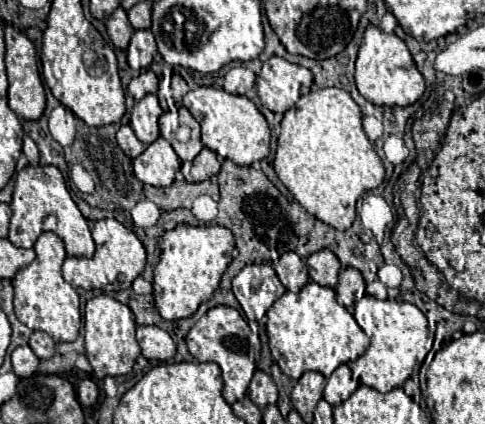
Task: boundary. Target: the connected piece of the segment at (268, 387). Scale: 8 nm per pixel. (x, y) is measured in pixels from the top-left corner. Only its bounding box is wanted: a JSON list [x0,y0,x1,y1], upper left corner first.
[247,370,277,408]

